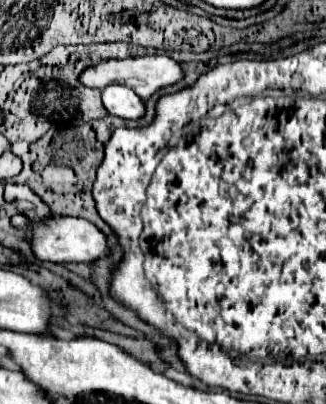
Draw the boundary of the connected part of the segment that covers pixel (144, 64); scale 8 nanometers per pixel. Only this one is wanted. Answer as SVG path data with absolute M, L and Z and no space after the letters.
M144 55L144 57L126 57L126 59L102 59L100 63L86 67L78 79L86 87L98 87L98 89L110 83L128 85L130 89L136 91L136 95L140 95L142 99L148 99L158 89L176 83L180 77L182 77L182 69L178 61L170 59L168 55Z

